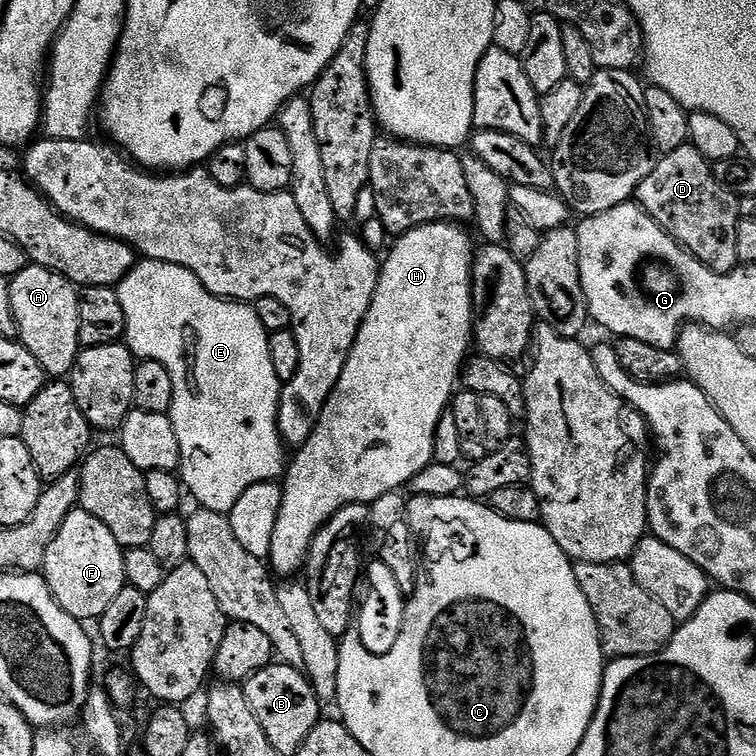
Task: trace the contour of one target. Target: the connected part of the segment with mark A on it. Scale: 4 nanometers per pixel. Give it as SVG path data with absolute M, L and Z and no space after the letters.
M29 263L17 276L10 280L10 302L14 306L14 318L20 343L38 358L38 366L42 366L45 377L64 378L72 371L82 347L80 343L80 292L76 285L54 270L46 270L42 266Z

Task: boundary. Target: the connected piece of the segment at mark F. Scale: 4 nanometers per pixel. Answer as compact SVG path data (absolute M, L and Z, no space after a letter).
M77 506L72 509L70 514L66 514L54 542L50 542L50 546L46 550L42 575L50 586L58 606L62 606L62 610L66 614L70 614L81 622L89 622L88 620L96 622L106 610L106 606L110 606L110 602L114 602L118 590L126 587L124 554L125 549L120 547L118 538L114 538L114 534L110 534L107 526L98 522L98 518L94 518L94 514Z

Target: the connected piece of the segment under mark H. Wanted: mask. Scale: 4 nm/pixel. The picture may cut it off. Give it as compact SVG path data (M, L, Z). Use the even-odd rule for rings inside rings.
M455 222L442 224L427 224L418 226L414 230L404 233L395 241L392 253L383 257L380 265L380 277L378 278L378 290L374 290L374 298L370 302L370 310L358 330L358 338L350 350L350 358L346 358L346 370L342 370L342 378L338 378L338 386L330 394L326 406L322 406L320 420L314 426L310 438L306 438L304 444L295 449L296 457L289 459L286 471L282 477L282 510L278 510L278 523L274 525L274 538L270 541L270 568L277 577L292 578L296 571L303 569L308 563L308 551L312 549L314 538L324 529L324 523L338 510L342 510L351 504L371 505L382 494L401 491L405 486L411 485L412 479L426 467L433 463L434 438L436 427L440 421L440 415L449 411L452 397L458 388L464 365L469 359L470 351L474 344L474 305L472 302L472 266L474 263L474 247L468 237L467 227Z

